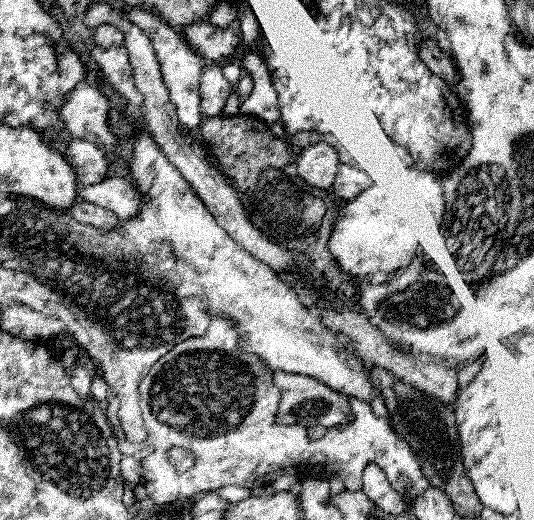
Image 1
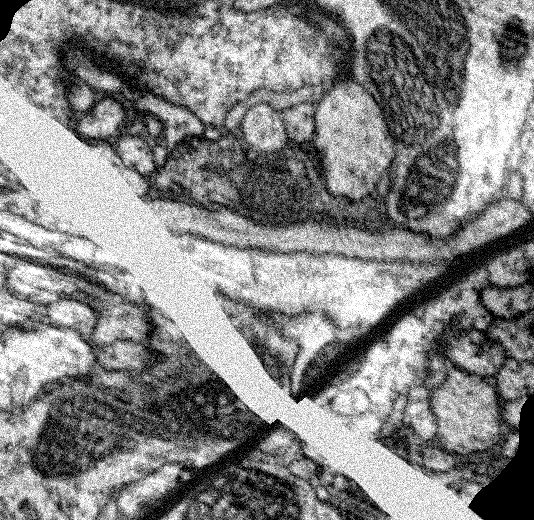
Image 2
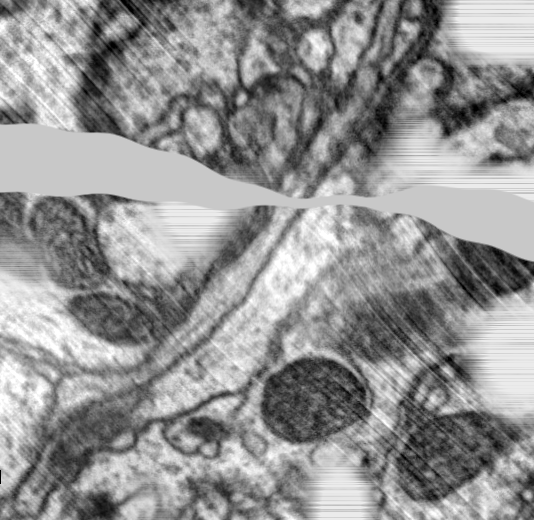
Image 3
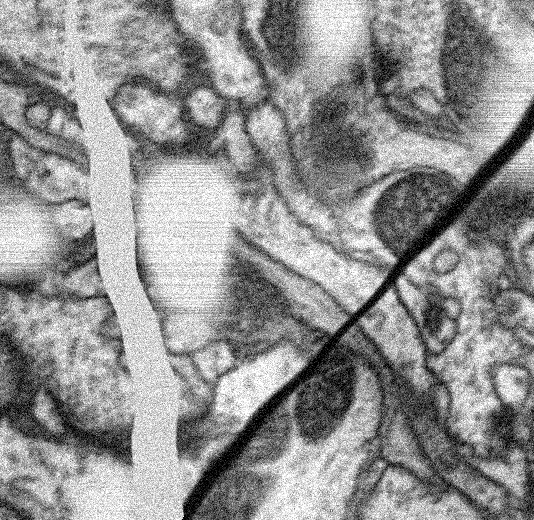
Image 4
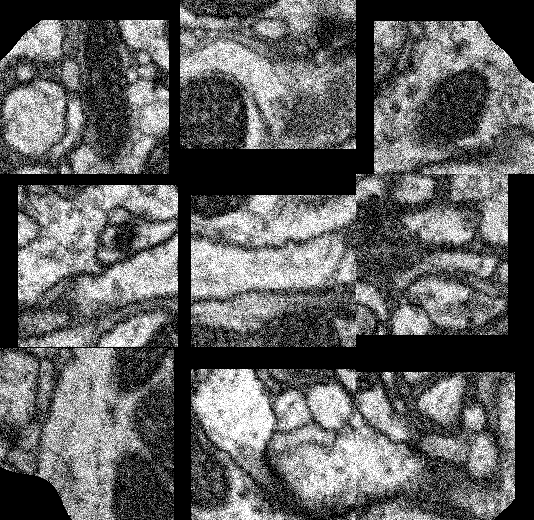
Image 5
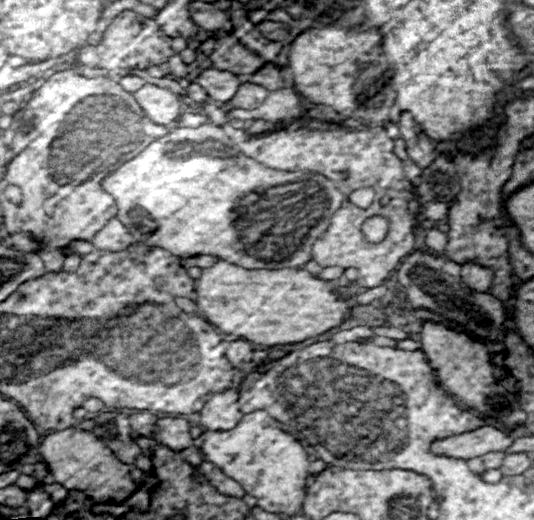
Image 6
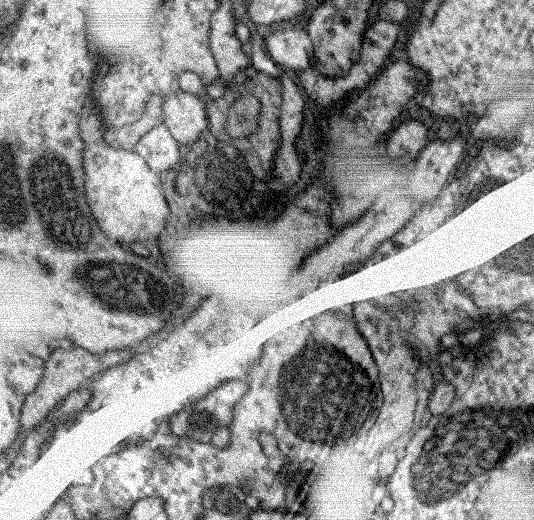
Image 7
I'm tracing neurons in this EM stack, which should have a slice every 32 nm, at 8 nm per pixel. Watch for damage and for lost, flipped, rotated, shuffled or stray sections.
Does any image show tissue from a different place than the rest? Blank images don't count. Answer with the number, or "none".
6

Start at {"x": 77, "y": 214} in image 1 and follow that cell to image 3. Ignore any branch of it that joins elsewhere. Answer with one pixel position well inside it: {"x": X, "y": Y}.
{"x": 407, "y": 230}

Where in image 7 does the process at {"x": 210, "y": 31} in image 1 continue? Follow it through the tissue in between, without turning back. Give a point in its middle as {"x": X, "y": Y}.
{"x": 270, "y": 2}

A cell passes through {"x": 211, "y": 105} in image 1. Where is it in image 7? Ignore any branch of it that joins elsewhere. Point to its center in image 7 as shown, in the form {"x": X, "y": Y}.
{"x": 292, "y": 49}

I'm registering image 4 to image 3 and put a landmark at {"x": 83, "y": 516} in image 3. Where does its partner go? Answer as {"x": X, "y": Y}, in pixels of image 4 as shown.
{"x": 508, "y": 440}

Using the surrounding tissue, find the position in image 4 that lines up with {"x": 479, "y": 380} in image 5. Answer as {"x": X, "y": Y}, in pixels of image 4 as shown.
{"x": 9, "y": 194}

